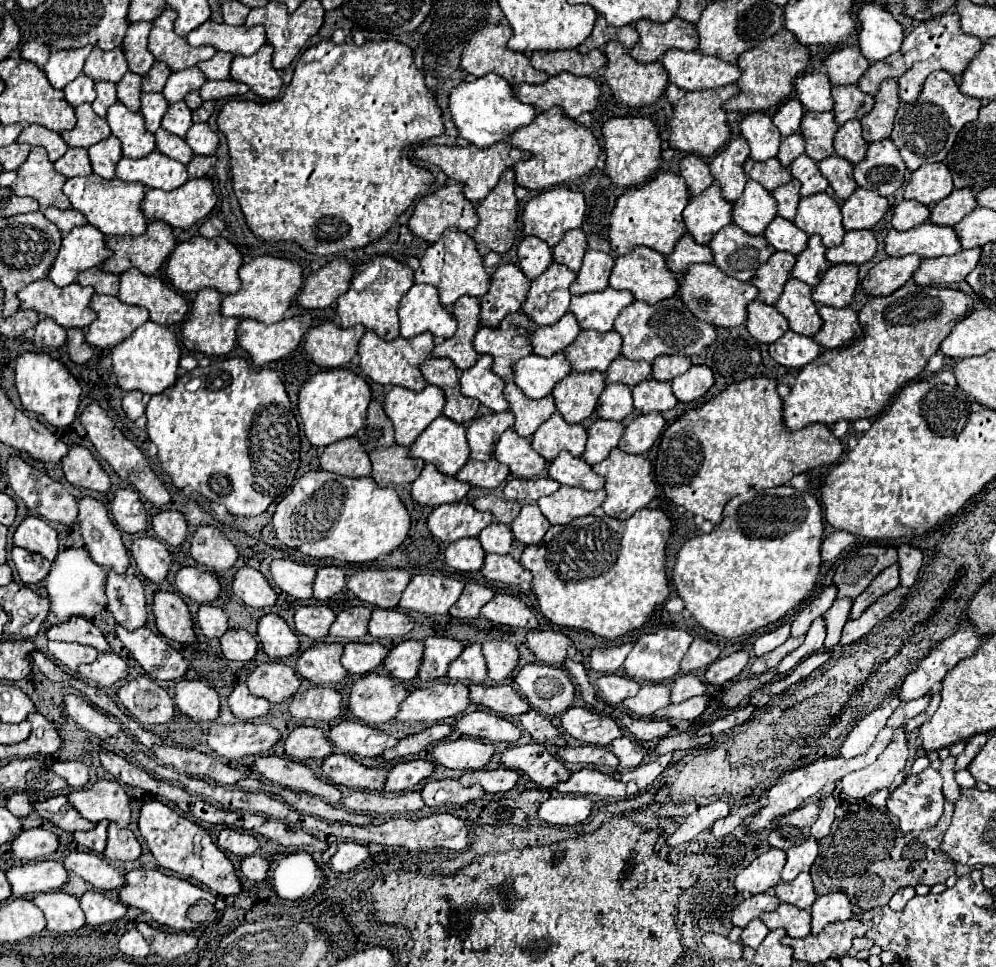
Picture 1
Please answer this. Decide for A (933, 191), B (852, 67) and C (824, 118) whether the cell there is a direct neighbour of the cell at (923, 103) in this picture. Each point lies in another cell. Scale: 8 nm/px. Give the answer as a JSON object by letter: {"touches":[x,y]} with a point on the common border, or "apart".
{"A":{"touches":[928,163]},"B":"apart","C":"apart"}

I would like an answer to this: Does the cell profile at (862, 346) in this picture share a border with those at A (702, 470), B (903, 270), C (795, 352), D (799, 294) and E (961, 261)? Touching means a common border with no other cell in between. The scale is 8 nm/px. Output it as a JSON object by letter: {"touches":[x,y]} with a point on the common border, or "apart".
{"A":{"touches":[802,427]},"B":{"touches":[892,291]},"C":{"touches":[811,361]},"D":"apart","E":{"touches":[928,285]}}

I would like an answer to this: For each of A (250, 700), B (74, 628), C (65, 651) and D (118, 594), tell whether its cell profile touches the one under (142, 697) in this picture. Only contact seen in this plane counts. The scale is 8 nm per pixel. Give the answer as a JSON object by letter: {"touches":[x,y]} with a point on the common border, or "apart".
{"A":"apart","B":"apart","C":"apart","D":"apart"}

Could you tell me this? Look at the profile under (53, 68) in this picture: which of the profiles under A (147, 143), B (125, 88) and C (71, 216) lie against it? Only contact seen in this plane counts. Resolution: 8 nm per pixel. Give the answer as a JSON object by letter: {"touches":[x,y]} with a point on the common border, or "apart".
{"A":"apart","B":"apart","C":"apart"}

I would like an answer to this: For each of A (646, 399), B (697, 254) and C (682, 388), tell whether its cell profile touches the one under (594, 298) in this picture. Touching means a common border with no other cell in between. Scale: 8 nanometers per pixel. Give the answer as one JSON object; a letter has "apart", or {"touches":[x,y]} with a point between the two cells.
{"A":"apart","B":"apart","C":"apart"}

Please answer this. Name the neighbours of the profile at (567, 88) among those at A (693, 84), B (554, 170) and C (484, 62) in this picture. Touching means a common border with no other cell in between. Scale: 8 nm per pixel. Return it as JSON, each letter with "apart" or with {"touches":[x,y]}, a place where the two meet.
{"A":"apart","B":{"touches":[561,109]},"C":{"touches":[532,83]}}

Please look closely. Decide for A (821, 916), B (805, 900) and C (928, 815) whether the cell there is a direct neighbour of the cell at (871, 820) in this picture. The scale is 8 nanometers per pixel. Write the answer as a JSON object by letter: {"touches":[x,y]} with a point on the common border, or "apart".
{"A":{"touches":[840,892]},"B":{"touches":[813,884]},"C":{"touches":[915,830]}}

